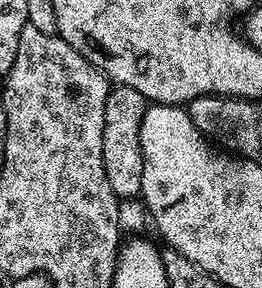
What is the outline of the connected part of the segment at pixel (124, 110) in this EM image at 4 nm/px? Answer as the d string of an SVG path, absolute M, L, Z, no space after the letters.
M118 84L112 85L105 100L105 132L103 133L103 159L109 188L121 200L138 199L143 192L143 153L141 152L141 120L149 103L137 92Z

